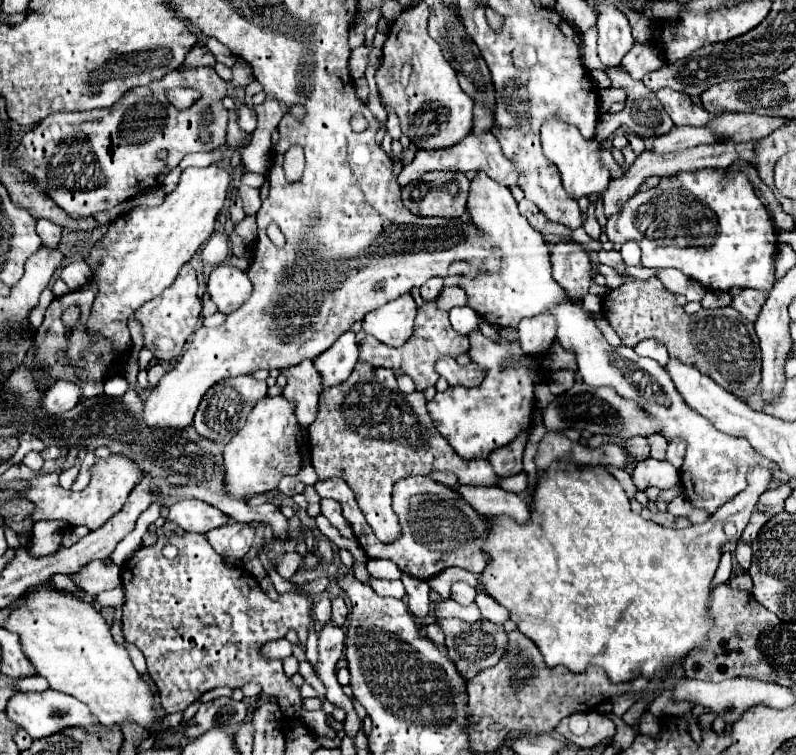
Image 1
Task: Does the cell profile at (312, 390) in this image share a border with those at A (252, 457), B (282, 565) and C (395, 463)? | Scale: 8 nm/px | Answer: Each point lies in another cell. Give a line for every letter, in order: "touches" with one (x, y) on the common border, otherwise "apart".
A: touches (294, 407)
B: apart
C: touches (316, 410)

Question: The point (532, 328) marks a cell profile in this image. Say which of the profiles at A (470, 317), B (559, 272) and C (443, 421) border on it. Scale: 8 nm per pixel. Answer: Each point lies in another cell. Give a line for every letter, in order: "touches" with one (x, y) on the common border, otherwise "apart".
A: apart
B: apart
C: touches (520, 348)

